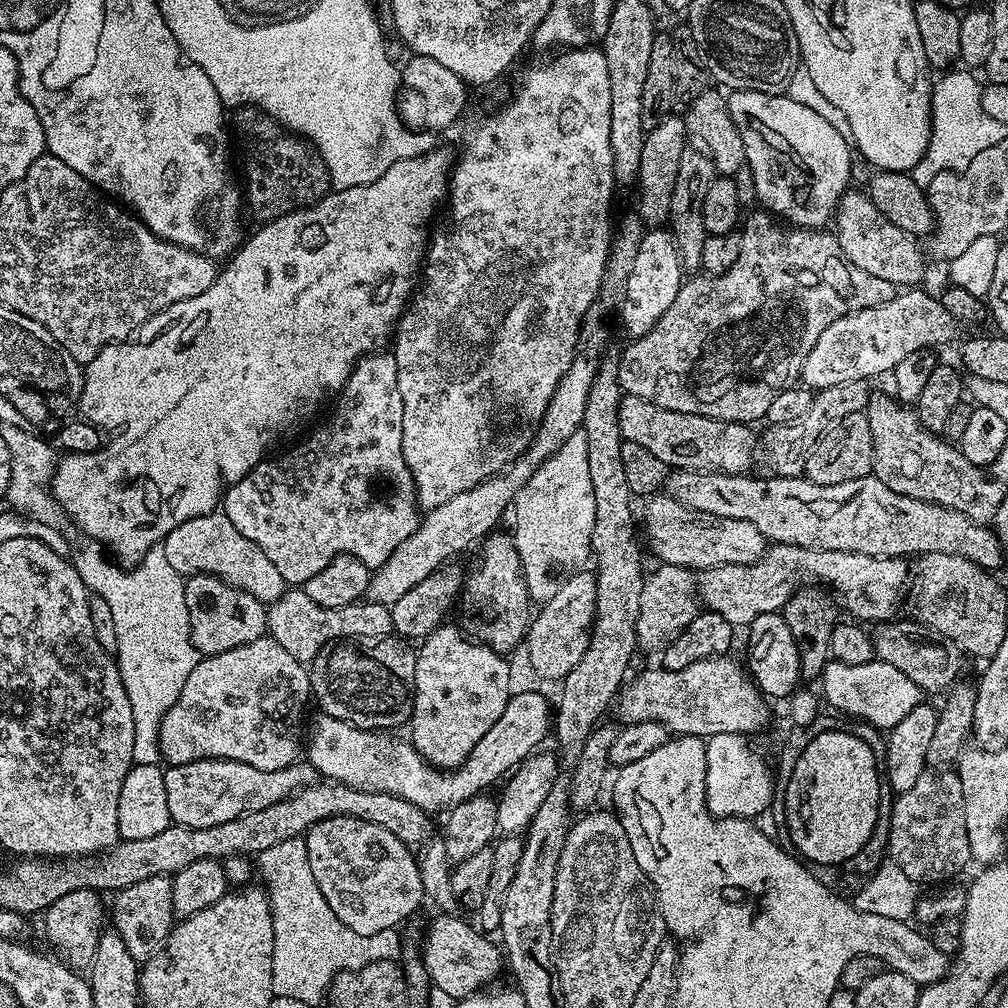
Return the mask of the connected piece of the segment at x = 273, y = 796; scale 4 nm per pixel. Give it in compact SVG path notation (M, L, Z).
M199 760L164 768L166 803L170 805L172 824L192 828L217 826L238 818L244 812L263 810L266 806L295 795L301 788L317 783L317 780L316 769L307 762L297 762L282 770L258 770L258 766L246 766L233 760Z

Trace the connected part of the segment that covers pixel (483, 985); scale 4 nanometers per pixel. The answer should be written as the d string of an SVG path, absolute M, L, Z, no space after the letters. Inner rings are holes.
M436 915L422 936L422 959L431 979L431 987L446 990L454 1001L464 1000L487 989L491 985L488 983L499 974L500 967L503 969L506 964L501 945L496 942L491 944L488 941L491 939L479 927L471 923L468 925L460 916Z

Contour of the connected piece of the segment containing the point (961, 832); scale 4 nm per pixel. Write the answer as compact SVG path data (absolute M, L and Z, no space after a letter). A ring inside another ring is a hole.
M925 770L925 772L918 778L918 782L914 782L914 786L910 790L899 793L899 795L893 799L892 817L890 818L890 838L888 839L887 853L891 863L896 864L911 881L916 882L917 885L920 886L952 878L960 873L967 864L971 863L972 851L970 850L969 835L966 832L966 802L962 798L962 782L960 781L960 777L956 775L955 771Z

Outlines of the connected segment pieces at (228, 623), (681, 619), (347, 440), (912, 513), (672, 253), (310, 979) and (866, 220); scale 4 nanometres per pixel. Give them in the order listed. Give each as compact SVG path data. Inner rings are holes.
M189 576L184 589L186 614L190 614L190 638L201 657L246 646L246 642L254 642L267 633L267 607L254 594L246 594L246 590L238 590L216 576Z
M661 563L647 573L642 586L642 606L638 606L636 623L636 643L641 649L657 648L663 650L671 646L678 634L694 622L698 611L698 588L691 571L682 566Z
M377 350L370 356L363 356L354 366L348 381L344 383L344 389L335 397L335 404L336 409L329 414L328 421L309 440L302 441L297 448L290 449L285 456L280 456L277 460L261 460L258 466L254 466L254 470L250 470L250 474L229 484L222 497L224 516L234 522L238 534L250 538L250 542L254 542L258 550L262 550L262 554L266 554L266 558L274 562L278 574L282 574L285 585L288 586L303 586L307 580L314 578L314 574L318 574L318 570L322 570L322 566L326 566L326 562L330 562L342 552L349 552L370 570L381 568L390 558L392 551L402 542L406 542L406 538L410 538L414 530L418 530L422 519L421 509L416 503L416 483L402 454L402 394L398 394L398 366L395 355L388 350Z
M676 470L666 481L666 492L696 512L742 518L742 522L758 526L768 542L901 558L954 554L989 570L996 570L1004 560L1005 549L995 531L975 524L967 511L890 490L875 474L834 486L822 486L798 476L772 474L769 477L769 480L755 480L752 474L731 476L721 472Z
M652 226L647 229L638 246L638 255L634 257L634 267L624 279L622 293L624 301L620 304L620 324L635 338L646 334L666 314L666 310L678 298L678 290L684 284L686 273L680 264L678 246L671 231L664 226Z
M295 836L294 838L286 838L284 842L278 842L276 846L270 846L265 852L259 853L258 856L258 876L262 881L263 887L268 894L268 901L272 907L272 921L274 922L274 958L272 959L272 991L276 996L282 998L298 998L298 1002L306 1002L310 1006L316 1004L323 1005L325 1003L328 990L332 986L332 981L345 970L355 970L364 968L368 964L373 964L379 960L395 961L401 955L402 936L396 928L387 928L378 934L370 934L363 936L362 934L354 934L354 930L350 930L350 926L346 926L334 914L334 910L330 910L330 906L326 902L326 898L322 898L322 890L318 890L318 882L314 882L314 870L310 870L310 858L306 854L306 842L304 836Z
M848 190L840 197L834 217L834 235L840 243L842 254L861 270L883 278L897 286L916 286L924 276L924 256L915 239L907 236L874 202L870 202L863 191Z

